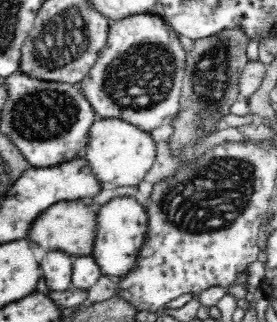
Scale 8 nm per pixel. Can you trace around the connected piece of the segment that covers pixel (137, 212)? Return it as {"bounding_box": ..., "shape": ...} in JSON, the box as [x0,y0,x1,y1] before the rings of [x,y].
{"bounding_box":[92,197,150,277],"shape":[[[118,197],[100,205],[96,246],[92,250],[92,255],[96,257],[102,275],[124,277],[136,269],[140,252],[148,240],[148,226],[150,226],[150,213],[145,205],[135,198]]]}

